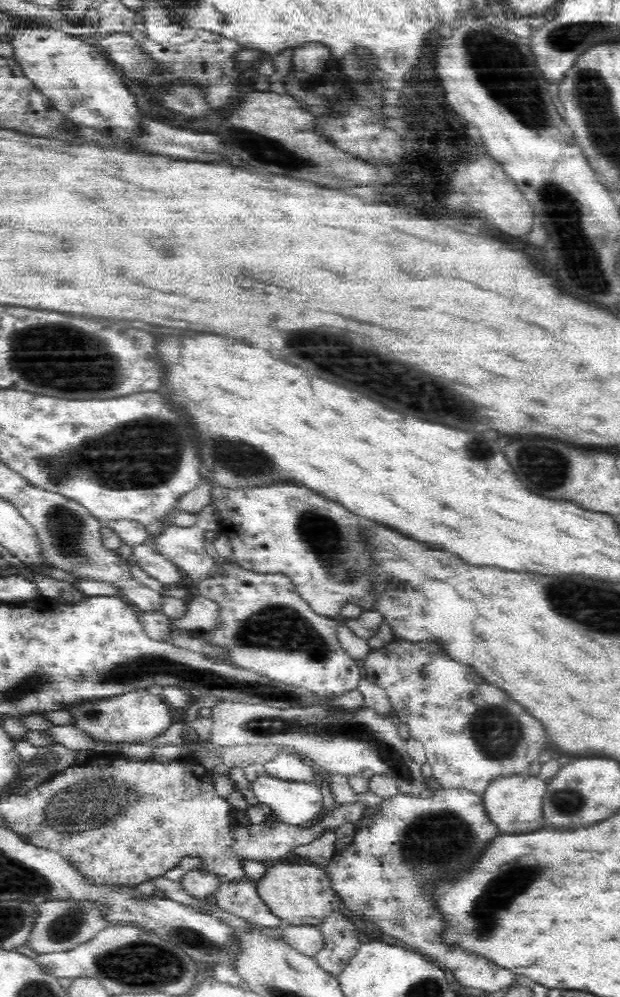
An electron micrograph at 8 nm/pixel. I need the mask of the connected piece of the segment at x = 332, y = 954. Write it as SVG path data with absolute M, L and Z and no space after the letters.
M332 911L320 927L326 946L313 957L325 974L337 979L361 945L359 931L338 911Z

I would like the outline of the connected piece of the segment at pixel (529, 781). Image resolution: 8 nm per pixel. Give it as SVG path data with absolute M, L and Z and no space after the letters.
M528 772L502 774L488 782L481 795L482 805L499 832L530 832L542 826L542 798L547 781L538 776L530 776Z

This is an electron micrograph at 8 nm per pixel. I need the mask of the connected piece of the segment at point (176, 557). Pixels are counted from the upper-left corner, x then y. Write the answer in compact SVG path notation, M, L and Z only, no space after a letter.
M198 524L190 527L171 525L163 526L154 534L147 532L145 544L150 546L157 554L179 565L180 570L196 584L212 577L227 577L224 565L217 564L205 552L204 540L204 531L202 531Z

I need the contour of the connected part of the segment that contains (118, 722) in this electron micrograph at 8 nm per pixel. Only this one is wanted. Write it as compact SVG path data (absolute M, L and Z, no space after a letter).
M148 690L136 691L115 699L96 701L90 704L78 705L71 712L75 718L75 726L87 730L100 741L143 743L156 740L162 735L169 735L173 725L170 716L171 707L160 697L151 695Z

